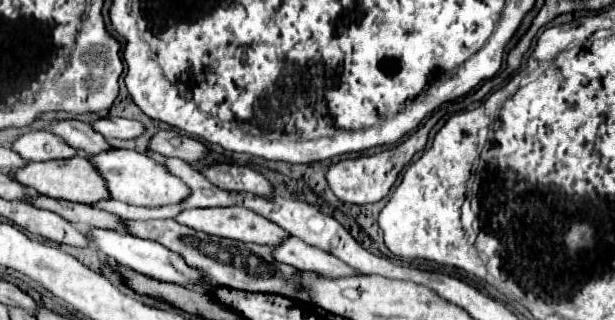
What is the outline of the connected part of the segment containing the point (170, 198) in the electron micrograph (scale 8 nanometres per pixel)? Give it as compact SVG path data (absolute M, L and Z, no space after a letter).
M111 148L111 150L103 150L103 154L93 154L93 156L87 156L83 150L79 150L77 154L85 156L95 166L95 170L99 170L111 198L115 200L135 206L165 206L165 204L175 204L189 194L187 186L179 178L169 174L167 168L163 168L149 156L139 154L135 150Z

